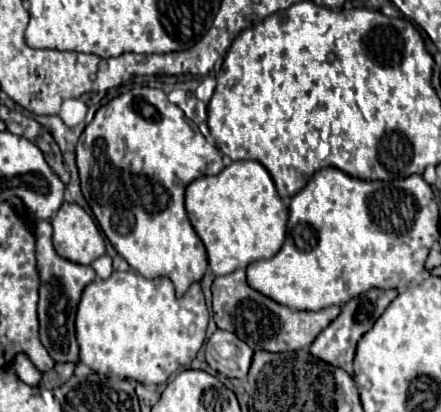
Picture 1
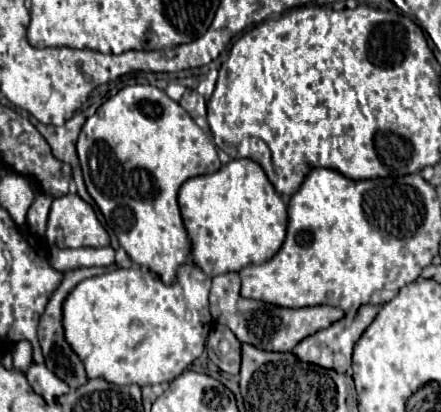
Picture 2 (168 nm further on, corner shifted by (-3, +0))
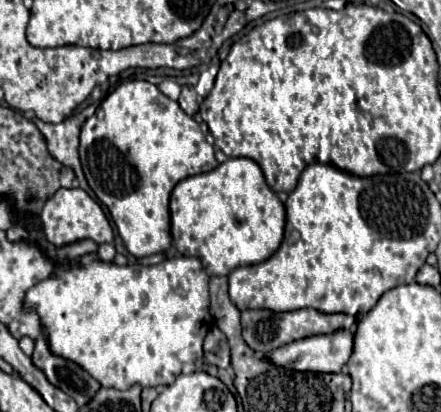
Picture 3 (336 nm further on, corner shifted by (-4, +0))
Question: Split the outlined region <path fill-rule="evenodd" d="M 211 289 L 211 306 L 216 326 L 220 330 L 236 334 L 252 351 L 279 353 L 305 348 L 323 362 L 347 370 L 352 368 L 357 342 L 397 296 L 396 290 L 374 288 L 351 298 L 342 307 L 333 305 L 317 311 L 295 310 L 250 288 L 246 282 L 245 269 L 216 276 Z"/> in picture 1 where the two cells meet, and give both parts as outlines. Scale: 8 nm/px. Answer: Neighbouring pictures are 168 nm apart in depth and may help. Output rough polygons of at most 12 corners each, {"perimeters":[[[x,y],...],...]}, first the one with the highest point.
{"perimeters":[[[216,276],[212,313],[252,351],[309,349],[341,306],[301,311]],[[370,289],[343,304],[309,346],[312,356],[350,369],[357,342],[390,302]]]}

